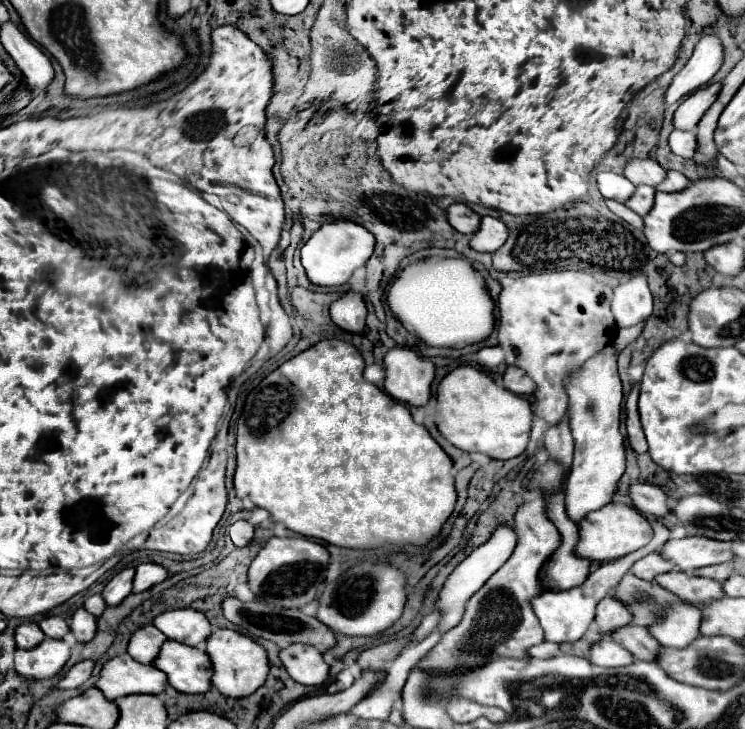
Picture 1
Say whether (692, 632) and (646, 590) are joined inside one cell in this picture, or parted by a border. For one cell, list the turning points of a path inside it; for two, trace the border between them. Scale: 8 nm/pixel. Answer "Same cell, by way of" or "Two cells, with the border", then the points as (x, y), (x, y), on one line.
Two cells, with the border (648, 628), (664, 621), (667, 609), (673, 608), (675, 605), (689, 603)

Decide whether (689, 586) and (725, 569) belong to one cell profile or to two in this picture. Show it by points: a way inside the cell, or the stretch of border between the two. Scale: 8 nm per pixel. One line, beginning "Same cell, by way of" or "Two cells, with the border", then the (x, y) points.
Two cells, with the border (691, 572), (692, 576), (708, 577), (722, 584)

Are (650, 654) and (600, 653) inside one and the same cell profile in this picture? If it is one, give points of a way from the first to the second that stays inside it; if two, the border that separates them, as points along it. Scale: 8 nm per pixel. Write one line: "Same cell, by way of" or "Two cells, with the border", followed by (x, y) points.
Two cells, with the border (610, 637), (613, 641), (627, 649), (636, 660)

